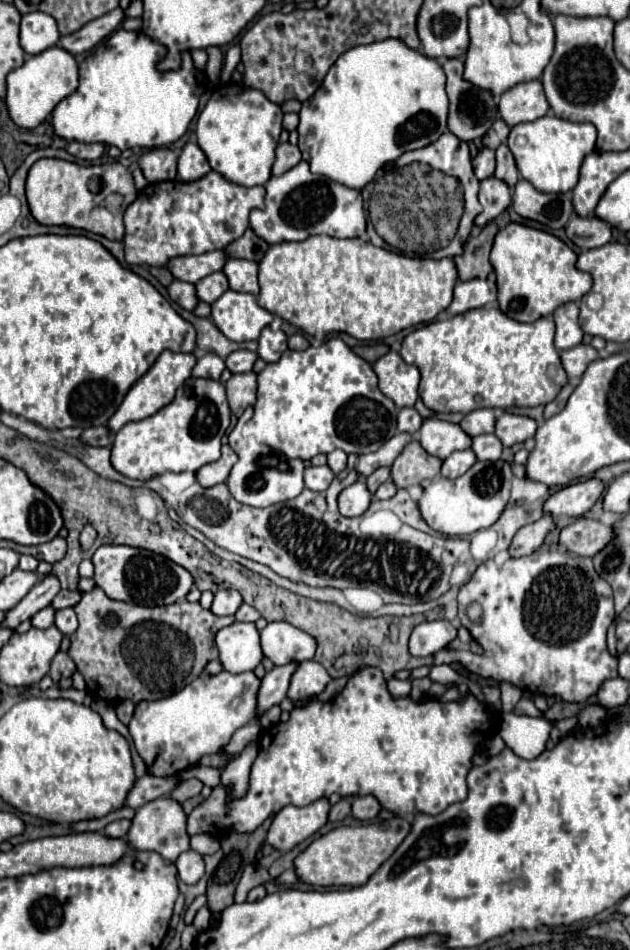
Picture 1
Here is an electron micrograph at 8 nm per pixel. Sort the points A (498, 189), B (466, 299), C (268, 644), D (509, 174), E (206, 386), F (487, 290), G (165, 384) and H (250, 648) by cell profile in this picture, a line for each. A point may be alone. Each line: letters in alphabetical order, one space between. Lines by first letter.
A
B F
C
D
E
G
H

